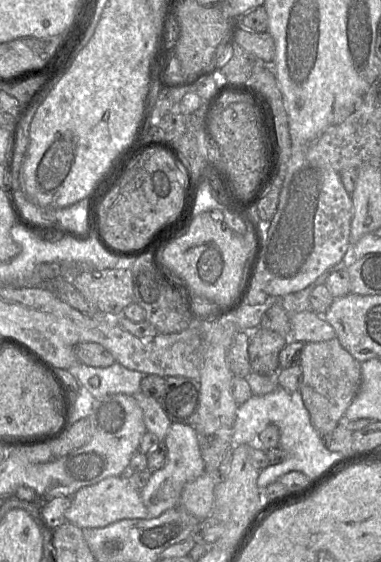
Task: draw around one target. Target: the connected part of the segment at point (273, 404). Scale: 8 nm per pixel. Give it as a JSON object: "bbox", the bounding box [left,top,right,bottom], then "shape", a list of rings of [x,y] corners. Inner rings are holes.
{"bbox":[233,387,356,489],"shape":[[[281,387],[265,395],[252,395],[243,404],[238,405],[233,425],[233,443],[235,445],[256,443],[258,435],[270,424],[278,427],[280,438],[278,447],[286,452],[286,460],[277,465],[269,465],[259,472],[257,485],[265,489],[268,485],[291,471],[302,472],[312,480],[329,469],[338,460],[351,456],[356,451],[344,455],[329,451],[323,437],[314,428],[310,414],[304,405],[300,391],[287,391]]]}

